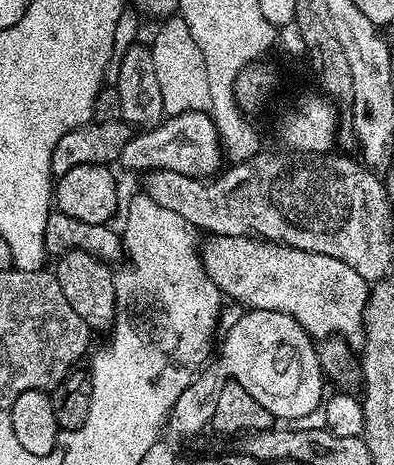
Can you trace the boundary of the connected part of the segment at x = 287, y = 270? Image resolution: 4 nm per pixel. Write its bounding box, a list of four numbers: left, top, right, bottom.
[200,235,370,341]

